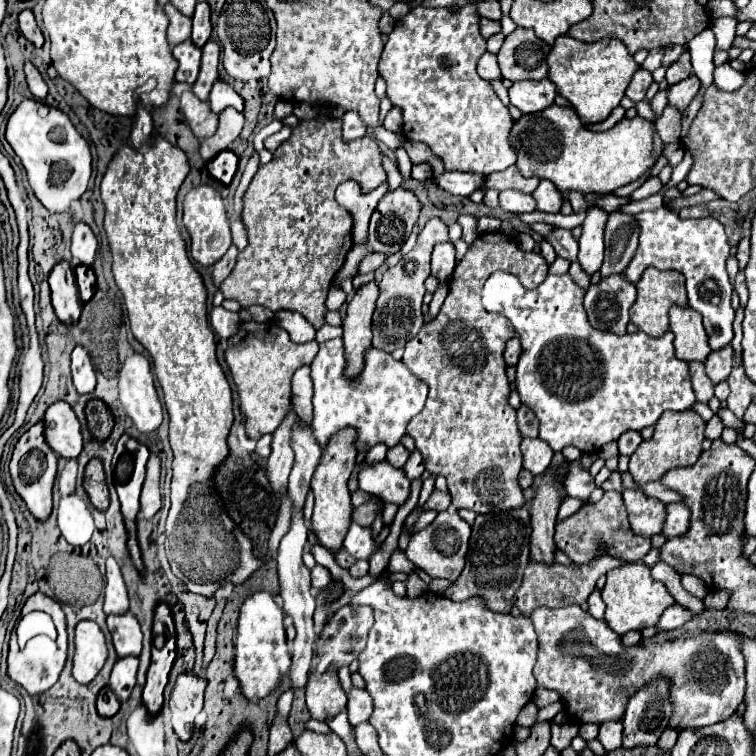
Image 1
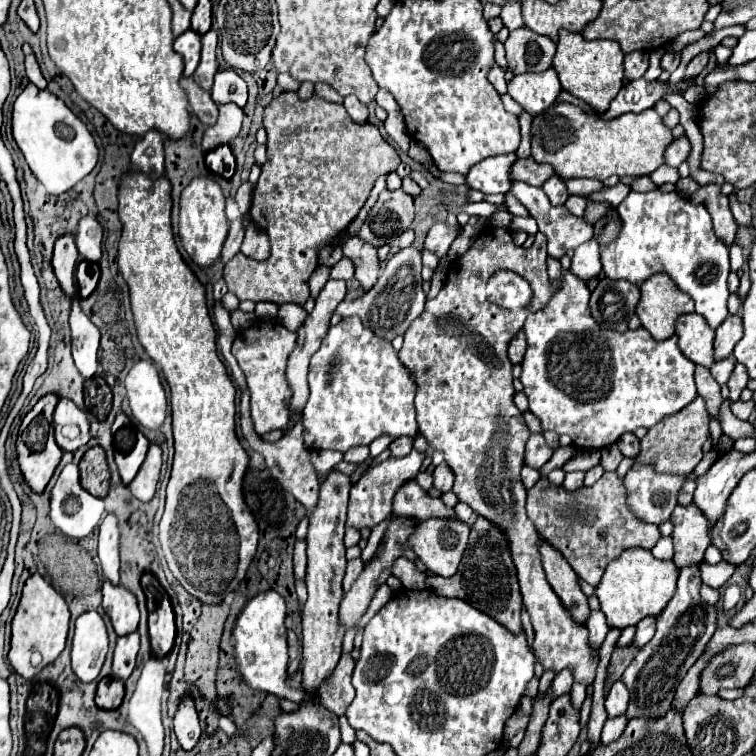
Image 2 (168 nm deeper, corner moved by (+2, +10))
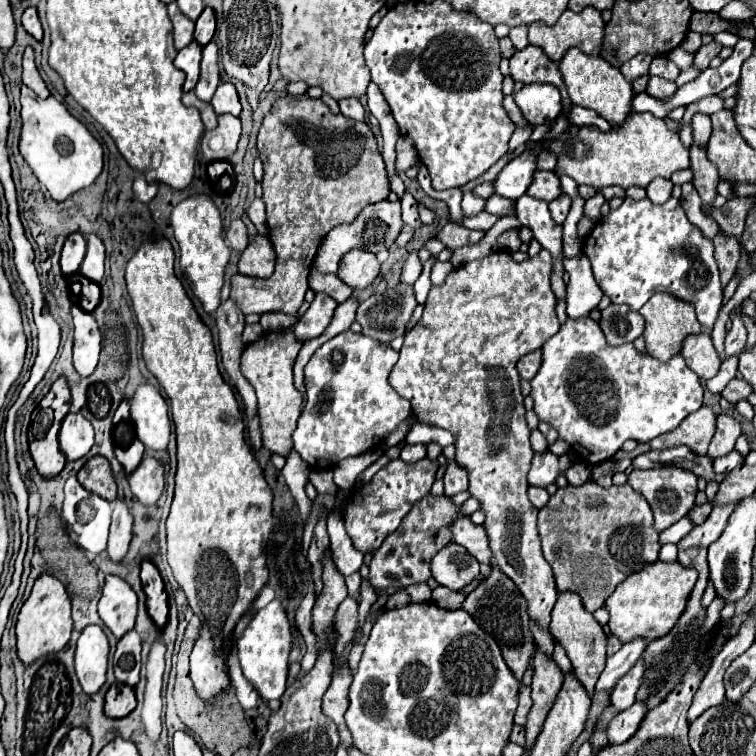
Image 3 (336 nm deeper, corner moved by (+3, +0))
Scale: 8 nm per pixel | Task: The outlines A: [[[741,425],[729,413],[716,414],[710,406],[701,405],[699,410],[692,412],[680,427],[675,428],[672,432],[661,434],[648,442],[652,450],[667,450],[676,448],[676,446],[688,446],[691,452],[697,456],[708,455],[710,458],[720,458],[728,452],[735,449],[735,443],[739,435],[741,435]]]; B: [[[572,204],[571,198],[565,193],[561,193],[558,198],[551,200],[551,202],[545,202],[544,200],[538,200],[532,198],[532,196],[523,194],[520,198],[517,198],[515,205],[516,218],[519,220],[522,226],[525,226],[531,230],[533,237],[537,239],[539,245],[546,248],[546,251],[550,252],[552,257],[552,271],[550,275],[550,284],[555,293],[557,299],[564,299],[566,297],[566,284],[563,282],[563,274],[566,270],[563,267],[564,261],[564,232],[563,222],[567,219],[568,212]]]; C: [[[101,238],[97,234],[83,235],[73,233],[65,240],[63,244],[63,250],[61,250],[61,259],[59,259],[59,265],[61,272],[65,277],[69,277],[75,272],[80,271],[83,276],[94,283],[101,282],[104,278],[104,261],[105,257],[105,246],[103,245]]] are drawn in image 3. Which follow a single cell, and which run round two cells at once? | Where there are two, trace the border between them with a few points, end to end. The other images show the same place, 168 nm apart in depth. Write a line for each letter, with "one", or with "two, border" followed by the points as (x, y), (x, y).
A: two, border (716, 414), (715, 430), (707, 446), (708, 454)
B: two, border (548, 202), (547, 207), (551, 217), (561, 225)
C: two, border (85, 237), (86, 248), (79, 264), (80, 270)

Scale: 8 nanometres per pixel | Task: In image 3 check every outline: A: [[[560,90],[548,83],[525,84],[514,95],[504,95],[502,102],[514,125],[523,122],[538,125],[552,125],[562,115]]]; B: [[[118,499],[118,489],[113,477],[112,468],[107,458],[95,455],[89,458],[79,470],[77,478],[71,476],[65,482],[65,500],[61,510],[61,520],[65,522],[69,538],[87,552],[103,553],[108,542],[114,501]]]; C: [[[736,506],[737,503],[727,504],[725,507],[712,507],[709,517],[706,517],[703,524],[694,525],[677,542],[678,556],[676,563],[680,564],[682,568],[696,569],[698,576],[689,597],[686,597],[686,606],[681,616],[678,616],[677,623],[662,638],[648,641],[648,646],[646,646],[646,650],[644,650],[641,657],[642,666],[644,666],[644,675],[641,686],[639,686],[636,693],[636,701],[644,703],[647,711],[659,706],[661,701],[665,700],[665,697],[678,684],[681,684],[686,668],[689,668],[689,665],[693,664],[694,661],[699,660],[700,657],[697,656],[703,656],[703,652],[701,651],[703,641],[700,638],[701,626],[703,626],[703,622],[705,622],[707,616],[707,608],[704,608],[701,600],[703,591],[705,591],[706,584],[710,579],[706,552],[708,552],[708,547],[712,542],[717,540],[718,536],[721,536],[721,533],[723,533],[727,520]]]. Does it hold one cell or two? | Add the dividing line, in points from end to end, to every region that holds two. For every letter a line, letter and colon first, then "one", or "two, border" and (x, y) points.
A: two, border (514, 95), (513, 100), (525, 121)
B: two, border (77, 478), (88, 491), (96, 493), (112, 502)
C: two, border (707, 548), (696, 546), (678, 551)

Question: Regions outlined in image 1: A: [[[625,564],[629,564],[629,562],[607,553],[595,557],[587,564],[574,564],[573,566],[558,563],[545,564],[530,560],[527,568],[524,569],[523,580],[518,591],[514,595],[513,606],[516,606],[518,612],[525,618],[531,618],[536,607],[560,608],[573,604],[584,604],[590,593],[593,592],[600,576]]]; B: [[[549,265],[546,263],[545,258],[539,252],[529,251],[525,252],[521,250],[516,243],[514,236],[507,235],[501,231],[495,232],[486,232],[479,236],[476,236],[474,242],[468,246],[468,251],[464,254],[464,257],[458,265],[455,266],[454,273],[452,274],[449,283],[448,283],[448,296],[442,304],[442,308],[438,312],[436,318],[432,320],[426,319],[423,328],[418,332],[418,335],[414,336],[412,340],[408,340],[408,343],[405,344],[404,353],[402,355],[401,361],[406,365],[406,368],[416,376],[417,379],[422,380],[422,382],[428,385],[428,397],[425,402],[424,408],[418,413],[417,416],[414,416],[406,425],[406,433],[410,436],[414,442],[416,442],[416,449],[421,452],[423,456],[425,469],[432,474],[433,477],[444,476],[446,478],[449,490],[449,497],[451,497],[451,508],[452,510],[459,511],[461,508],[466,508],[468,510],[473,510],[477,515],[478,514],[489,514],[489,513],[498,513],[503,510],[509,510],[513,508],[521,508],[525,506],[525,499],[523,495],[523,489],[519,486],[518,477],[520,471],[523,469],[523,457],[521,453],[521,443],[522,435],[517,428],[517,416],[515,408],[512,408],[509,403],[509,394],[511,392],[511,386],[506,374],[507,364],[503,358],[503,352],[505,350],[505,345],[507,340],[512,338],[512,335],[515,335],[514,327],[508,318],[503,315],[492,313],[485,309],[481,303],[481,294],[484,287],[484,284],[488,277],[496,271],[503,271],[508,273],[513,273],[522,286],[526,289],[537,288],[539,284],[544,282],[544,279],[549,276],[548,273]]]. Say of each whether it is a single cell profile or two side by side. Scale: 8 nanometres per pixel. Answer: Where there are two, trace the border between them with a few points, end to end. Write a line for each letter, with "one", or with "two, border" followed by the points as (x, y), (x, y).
A: one
B: one

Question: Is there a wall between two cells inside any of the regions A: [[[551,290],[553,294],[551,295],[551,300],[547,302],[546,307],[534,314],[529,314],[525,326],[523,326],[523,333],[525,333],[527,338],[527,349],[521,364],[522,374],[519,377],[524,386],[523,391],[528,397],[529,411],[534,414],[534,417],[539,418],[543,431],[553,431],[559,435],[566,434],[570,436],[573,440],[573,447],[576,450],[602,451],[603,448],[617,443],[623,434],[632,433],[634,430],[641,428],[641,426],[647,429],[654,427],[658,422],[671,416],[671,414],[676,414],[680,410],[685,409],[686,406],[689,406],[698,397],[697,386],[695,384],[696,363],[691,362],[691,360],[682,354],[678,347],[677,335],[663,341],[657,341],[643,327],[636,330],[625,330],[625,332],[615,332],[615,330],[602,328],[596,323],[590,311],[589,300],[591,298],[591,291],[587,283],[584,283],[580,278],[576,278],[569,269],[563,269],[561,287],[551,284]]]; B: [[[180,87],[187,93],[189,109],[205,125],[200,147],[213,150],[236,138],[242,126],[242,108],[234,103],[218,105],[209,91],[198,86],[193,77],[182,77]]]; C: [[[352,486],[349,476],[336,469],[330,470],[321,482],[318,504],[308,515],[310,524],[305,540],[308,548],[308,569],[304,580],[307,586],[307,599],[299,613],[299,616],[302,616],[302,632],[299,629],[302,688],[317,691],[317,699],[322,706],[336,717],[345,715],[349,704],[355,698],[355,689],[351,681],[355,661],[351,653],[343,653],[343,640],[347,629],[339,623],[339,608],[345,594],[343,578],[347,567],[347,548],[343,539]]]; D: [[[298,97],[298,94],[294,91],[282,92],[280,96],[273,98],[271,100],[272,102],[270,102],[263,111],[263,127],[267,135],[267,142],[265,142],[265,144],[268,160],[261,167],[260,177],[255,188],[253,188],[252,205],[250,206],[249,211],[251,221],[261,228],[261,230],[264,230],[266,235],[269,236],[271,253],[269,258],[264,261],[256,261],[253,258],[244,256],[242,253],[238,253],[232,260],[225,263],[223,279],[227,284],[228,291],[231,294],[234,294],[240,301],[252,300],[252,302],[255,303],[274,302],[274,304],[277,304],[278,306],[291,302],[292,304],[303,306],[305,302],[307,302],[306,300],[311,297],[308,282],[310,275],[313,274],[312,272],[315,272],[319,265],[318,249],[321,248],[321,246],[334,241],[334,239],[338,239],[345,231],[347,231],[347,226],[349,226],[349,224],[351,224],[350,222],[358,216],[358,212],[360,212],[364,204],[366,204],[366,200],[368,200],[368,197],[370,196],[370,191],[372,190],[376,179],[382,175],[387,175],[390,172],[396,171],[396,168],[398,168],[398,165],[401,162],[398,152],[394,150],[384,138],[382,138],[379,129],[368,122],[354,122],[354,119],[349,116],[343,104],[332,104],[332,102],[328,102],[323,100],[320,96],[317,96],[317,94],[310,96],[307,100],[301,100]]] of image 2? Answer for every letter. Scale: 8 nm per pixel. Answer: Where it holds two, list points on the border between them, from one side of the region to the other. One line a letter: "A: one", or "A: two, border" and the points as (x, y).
A: one
B: two, border (219, 105), (217, 120), (205, 127)
C: two, border (342, 652), (332, 672), (317, 690)
D: one

